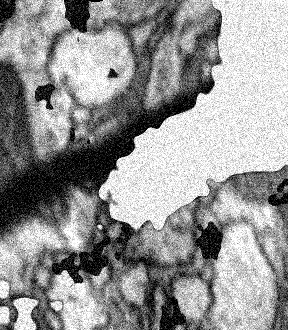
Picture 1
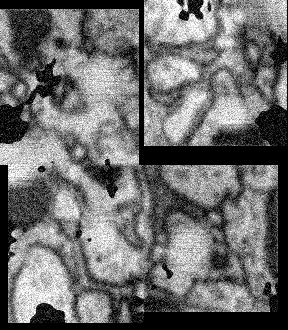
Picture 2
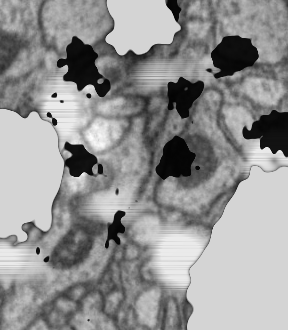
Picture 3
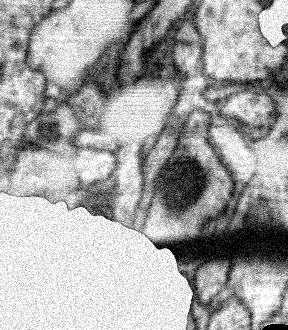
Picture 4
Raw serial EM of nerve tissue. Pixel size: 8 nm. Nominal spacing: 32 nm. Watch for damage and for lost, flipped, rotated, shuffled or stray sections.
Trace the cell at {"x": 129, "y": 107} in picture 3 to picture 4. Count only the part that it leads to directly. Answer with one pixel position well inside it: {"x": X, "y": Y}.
{"x": 101, "y": 140}

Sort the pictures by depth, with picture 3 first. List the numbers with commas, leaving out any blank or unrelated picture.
3, 4, 2, 1

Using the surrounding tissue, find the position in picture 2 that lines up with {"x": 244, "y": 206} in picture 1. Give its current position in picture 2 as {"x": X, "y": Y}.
{"x": 35, "y": 232}

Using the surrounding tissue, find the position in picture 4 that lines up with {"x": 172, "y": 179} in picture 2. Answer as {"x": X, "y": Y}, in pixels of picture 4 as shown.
{"x": 93, "y": 53}

